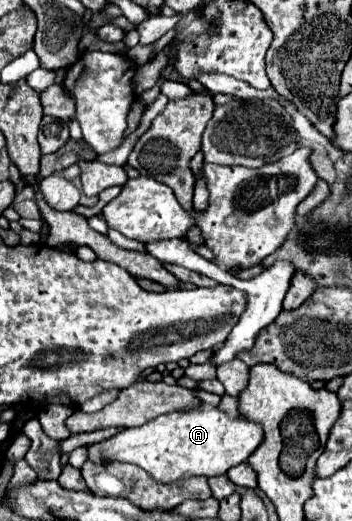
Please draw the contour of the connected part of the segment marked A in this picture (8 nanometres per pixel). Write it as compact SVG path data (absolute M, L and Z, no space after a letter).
M217 408L195 412L171 412L145 422L139 428L125 428L115 436L89 444L87 460L105 466L109 462L129 462L143 468L161 484L193 476L221 476L229 468L243 464L263 440L263 428L245 418L229 418Z

